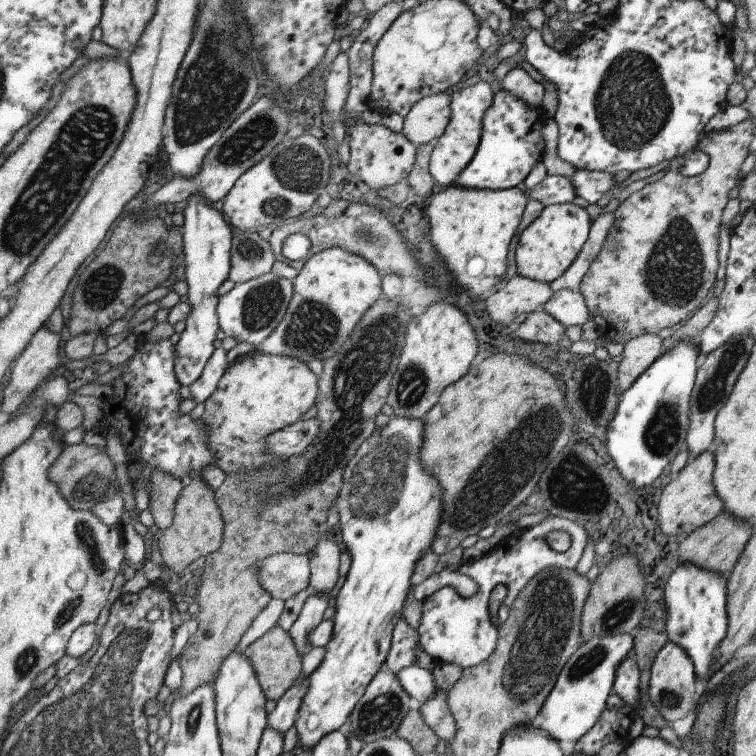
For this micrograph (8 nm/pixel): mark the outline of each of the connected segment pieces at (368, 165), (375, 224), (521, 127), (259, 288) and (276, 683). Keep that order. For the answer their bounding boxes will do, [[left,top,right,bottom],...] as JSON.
[[343,115,416,191],[267,202,427,283],[451,89,546,190],[215,273,292,346],[244,625,301,701]]

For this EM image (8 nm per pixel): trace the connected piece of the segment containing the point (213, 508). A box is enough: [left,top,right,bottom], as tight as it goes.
[155,475,222,574]

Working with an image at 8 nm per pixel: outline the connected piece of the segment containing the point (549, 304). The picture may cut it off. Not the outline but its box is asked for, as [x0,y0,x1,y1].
[543,289,590,327]

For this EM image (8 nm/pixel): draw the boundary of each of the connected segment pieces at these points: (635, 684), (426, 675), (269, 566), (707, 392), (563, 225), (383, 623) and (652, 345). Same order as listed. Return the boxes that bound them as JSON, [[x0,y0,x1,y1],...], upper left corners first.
[[611,652,639,708],[393,665,438,704],[257,554,308,601],[683,334,753,458],[513,202,592,282],[293,416,441,749],[616,334,661,395]]

